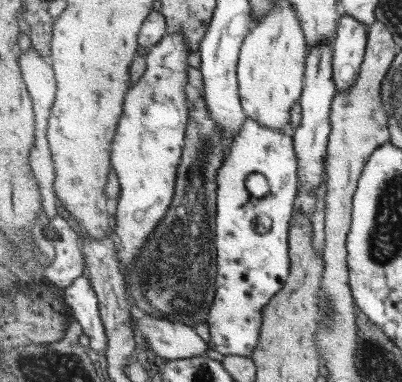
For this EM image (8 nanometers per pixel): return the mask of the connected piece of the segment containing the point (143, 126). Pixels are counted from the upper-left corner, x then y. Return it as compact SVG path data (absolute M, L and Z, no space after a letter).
M167 33L157 45L148 49L146 72L128 91L124 103L124 114L120 117L111 152L112 168L121 183L115 233L122 246L120 255L124 276L148 237L166 217L175 197L179 166L191 122L191 103L186 96L186 64L191 51L182 34Z

